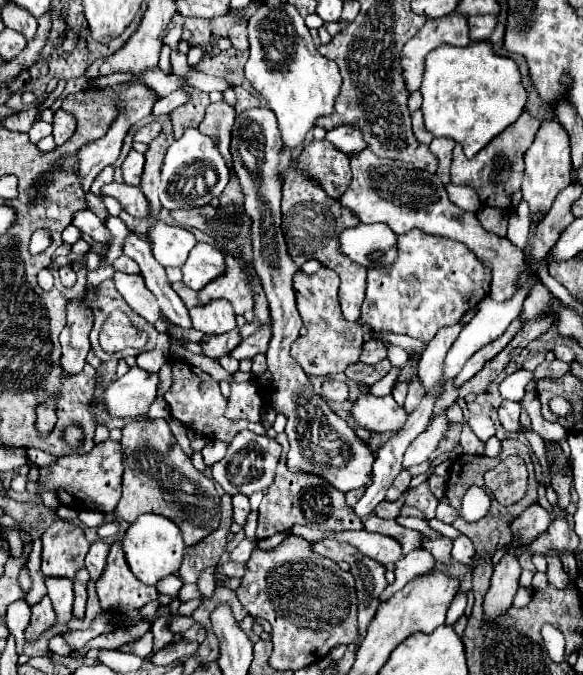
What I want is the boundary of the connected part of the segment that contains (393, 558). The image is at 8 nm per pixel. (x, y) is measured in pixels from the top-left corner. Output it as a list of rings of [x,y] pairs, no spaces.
[[[353,530],[353,532],[329,532],[329,536],[355,546],[361,554],[365,554],[381,564],[399,562],[403,558],[401,544],[395,538],[389,538],[385,534],[373,534],[367,530],[359,530],[359,532]]]

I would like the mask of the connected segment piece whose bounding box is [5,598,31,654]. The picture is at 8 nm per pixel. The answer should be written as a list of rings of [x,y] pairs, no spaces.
[[[19,598],[17,602],[13,602],[13,604],[7,608],[5,622],[9,624],[9,630],[11,630],[11,634],[15,636],[17,652],[21,654],[21,652],[23,652],[23,642],[25,642],[25,628],[27,628],[29,622],[31,622],[31,606],[25,602],[25,598]]]

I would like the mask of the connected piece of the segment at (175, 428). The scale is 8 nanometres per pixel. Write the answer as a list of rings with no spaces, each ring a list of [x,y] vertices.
[[[169,416],[167,422],[169,422],[171,432],[173,432],[173,436],[177,438],[179,446],[181,446],[181,448],[187,452],[187,456],[189,456],[189,454],[191,454],[191,446],[189,446],[189,438],[187,438],[187,428],[185,428],[177,418],[173,418],[173,416]]]

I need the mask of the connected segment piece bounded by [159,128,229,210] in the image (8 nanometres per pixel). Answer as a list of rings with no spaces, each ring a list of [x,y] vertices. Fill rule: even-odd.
[[[187,128],[187,130],[183,132],[183,136],[181,136],[179,140],[175,140],[175,142],[169,146],[167,154],[165,154],[163,168],[161,168],[159,200],[161,200],[163,208],[167,208],[167,210],[173,210],[173,208],[205,206],[205,204],[211,202],[211,198],[215,198],[215,196],[219,196],[219,194],[223,192],[223,188],[227,186],[227,182],[229,182],[229,168],[227,168],[227,164],[225,164],[225,160],[223,160],[223,156],[221,156],[221,152],[217,150],[217,146],[213,144],[213,140],[211,140],[209,136],[205,136],[205,134],[201,134],[197,128]],[[193,160],[203,160],[205,166],[213,166],[215,172],[217,172],[217,176],[219,176],[219,180],[217,180],[217,184],[215,184],[215,186],[213,186],[205,196],[197,196],[197,198],[183,198],[183,196],[181,196],[181,198],[179,198],[179,196],[173,194],[173,192],[177,192],[177,190],[175,190],[175,180],[177,180],[179,170],[183,168],[183,164],[189,164],[189,162],[193,162]]]

